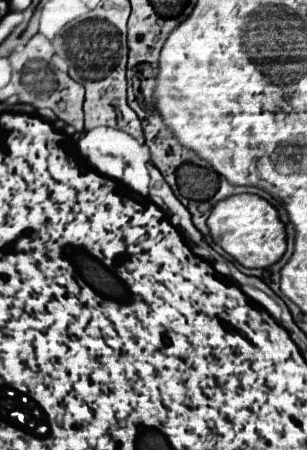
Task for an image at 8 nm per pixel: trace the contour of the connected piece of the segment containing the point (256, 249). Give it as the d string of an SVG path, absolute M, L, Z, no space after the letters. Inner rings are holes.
M232 195L228 199L222 199L212 209L208 227L214 241L240 265L250 269L270 267L286 251L286 233L282 221L278 219L278 211L258 195Z

